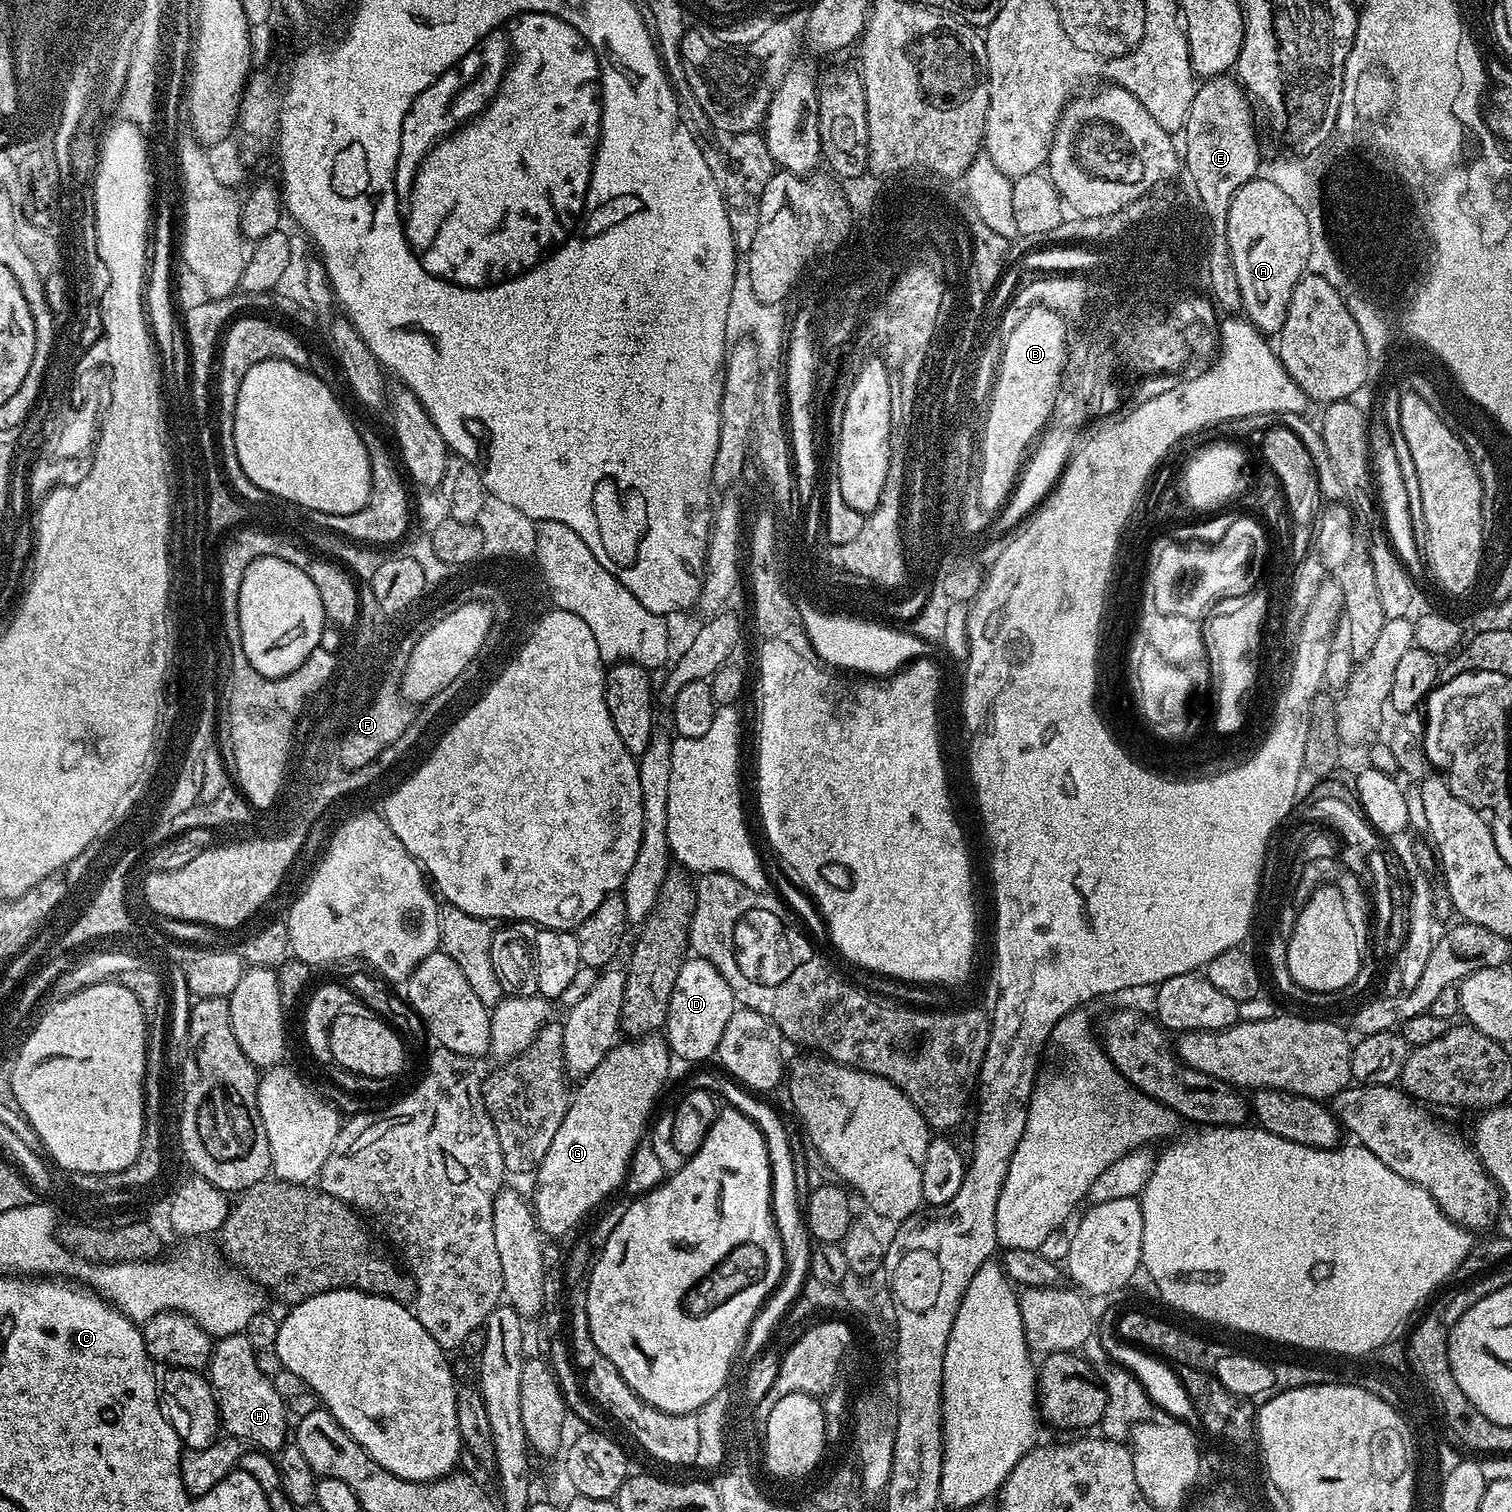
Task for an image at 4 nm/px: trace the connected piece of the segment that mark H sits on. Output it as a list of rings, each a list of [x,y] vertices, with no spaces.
[[[247,1335],[221,1336],[215,1341],[212,1356],[208,1359],[206,1375],[216,1392],[216,1405],[220,1427],[227,1435],[236,1436],[248,1446],[255,1446],[268,1454],[284,1448],[284,1435],[290,1432],[290,1413],[285,1397],[280,1397],[272,1380],[260,1369],[256,1352]]]

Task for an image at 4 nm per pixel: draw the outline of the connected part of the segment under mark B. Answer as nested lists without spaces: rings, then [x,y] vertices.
[[[1035,307],[1025,314],[1010,336],[1011,342],[1005,342],[1000,354],[1004,372],[998,377],[997,402],[990,410],[991,428],[988,429],[988,440],[984,440],[983,453],[988,475],[1001,474],[1012,478],[1012,471],[1021,469],[1018,464],[1021,456],[1045,431],[1044,423],[1051,421],[1053,401],[1062,388],[1060,375],[1064,372],[1064,359],[1068,356],[1064,343],[1070,340],[1070,328],[1054,309]]]

